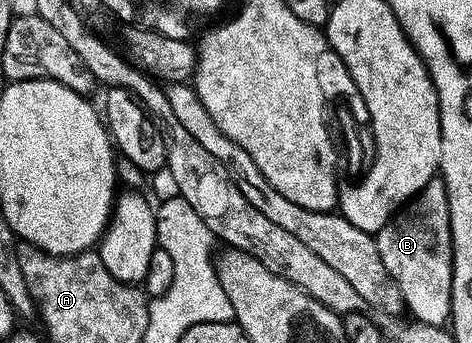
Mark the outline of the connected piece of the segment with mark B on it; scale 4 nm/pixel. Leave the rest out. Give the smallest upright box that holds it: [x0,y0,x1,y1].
[375,178,453,327]

